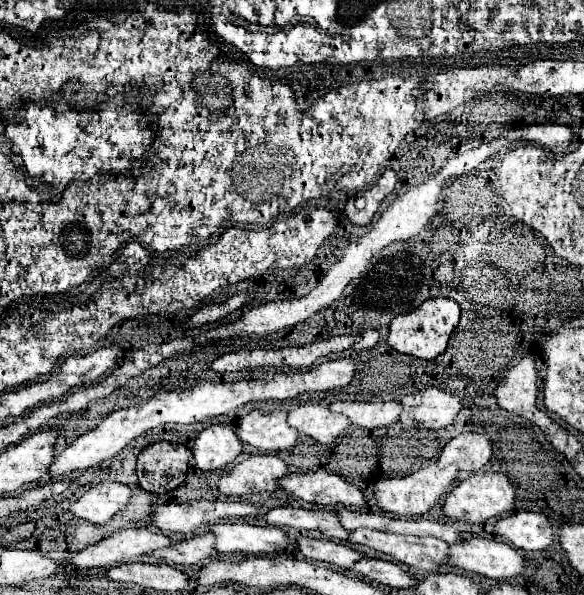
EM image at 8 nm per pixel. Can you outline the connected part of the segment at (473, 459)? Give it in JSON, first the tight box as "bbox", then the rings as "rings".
{"bbox":[437,432,491,472],"rings":[[[465,432],[445,444],[437,466],[445,468],[447,464],[455,464],[463,472],[479,472],[491,460],[491,454],[491,442],[485,434]]]}

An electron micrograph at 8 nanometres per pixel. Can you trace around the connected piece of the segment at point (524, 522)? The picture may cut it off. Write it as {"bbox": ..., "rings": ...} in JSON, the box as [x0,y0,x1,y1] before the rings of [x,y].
{"bbox":[495,512,553,552],"rings":[[[517,512],[497,520],[495,532],[509,544],[525,552],[547,550],[553,542],[553,528],[539,512]]]}

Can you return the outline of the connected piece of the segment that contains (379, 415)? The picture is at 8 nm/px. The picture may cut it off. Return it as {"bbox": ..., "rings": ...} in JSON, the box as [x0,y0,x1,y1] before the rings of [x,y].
{"bbox":[329,400,399,428],"rings":[[[347,400],[347,402],[335,402],[329,404],[329,410],[345,414],[351,424],[361,426],[361,428],[379,428],[379,426],[389,426],[399,420],[399,402],[387,400],[387,402],[357,402],[357,400]]]}

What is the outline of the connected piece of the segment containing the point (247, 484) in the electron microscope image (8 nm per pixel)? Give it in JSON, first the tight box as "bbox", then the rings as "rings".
{"bbox":[217,456,289,496],"rings":[[[249,456],[231,472],[221,476],[217,488],[225,496],[253,496],[273,492],[277,488],[277,480],[287,474],[289,470],[285,462],[277,456]]]}

